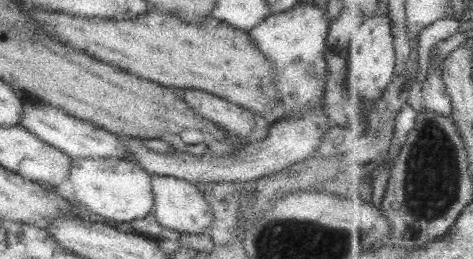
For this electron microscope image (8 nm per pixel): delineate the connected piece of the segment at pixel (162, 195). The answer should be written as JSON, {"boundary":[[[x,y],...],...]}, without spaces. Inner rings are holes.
{"boundary":[[[152,175],[151,190],[153,190],[153,216],[161,226],[185,233],[193,238],[207,232],[213,216],[197,184],[172,176]]]}

